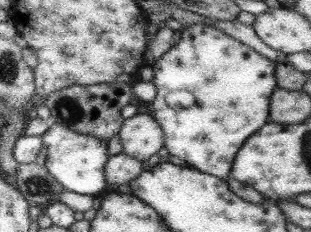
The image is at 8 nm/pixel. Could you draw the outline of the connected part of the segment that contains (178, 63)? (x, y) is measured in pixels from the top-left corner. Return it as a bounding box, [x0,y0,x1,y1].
[150,26,277,178]

